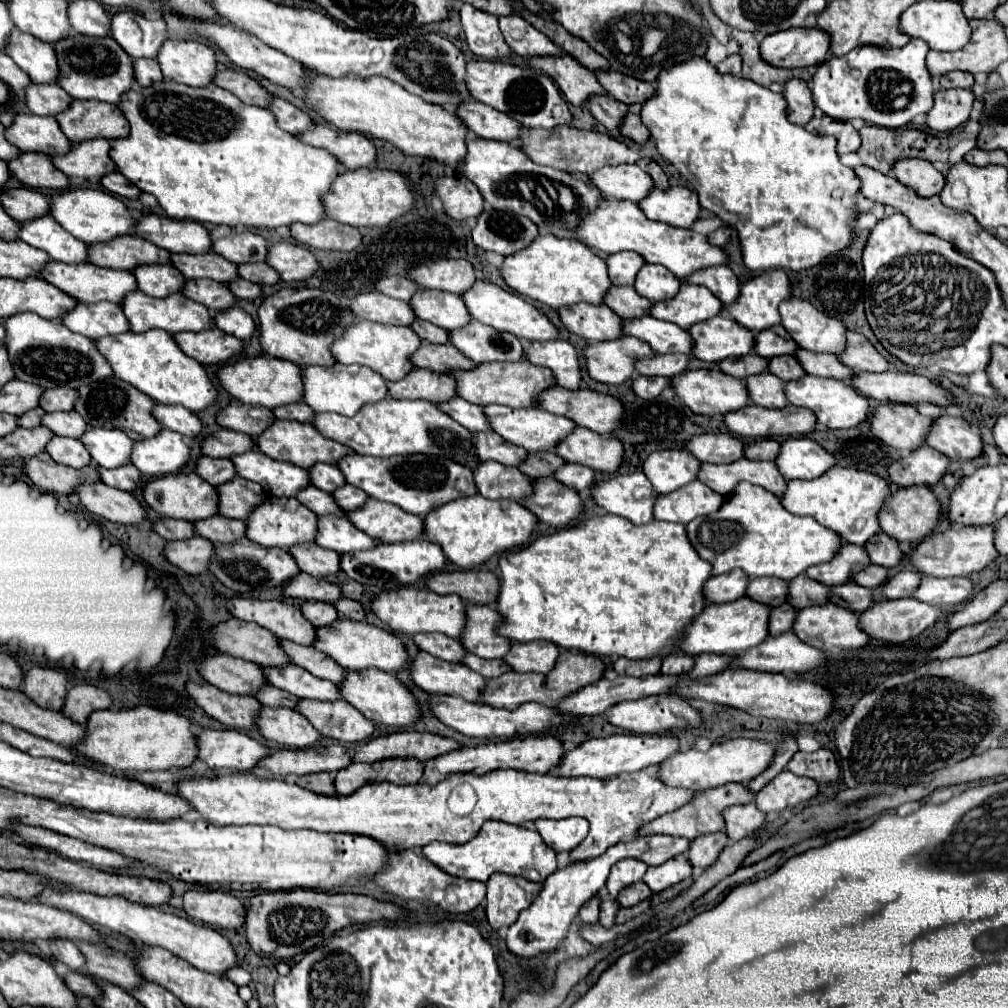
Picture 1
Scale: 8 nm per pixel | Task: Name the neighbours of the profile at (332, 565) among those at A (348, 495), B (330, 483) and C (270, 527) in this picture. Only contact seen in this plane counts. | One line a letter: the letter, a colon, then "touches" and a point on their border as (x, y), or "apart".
A: apart
B: apart
C: touches (300, 544)

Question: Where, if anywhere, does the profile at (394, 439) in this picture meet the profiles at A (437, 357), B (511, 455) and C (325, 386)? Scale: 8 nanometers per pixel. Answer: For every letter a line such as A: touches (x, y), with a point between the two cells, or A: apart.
A: apart
B: touches (472, 449)
C: touches (356, 412)

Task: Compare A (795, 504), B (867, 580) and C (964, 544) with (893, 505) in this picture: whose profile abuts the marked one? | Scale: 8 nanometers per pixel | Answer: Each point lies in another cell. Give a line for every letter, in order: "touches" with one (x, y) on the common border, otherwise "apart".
A: touches (880, 508)
B: apart
C: touches (924, 538)

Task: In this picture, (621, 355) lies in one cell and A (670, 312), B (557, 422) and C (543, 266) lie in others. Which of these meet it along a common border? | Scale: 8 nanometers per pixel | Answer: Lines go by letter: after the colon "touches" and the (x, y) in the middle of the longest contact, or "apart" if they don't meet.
A: apart
B: apart
C: apart

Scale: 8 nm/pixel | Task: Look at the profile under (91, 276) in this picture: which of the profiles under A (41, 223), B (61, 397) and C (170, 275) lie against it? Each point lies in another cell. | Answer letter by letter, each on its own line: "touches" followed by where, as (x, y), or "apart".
A: touches (69, 263)
B: apart
C: touches (134, 279)

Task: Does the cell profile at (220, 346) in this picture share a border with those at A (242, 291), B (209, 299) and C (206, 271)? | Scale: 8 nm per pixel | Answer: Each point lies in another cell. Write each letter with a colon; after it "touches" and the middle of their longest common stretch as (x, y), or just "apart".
A: apart
B: apart
C: apart

